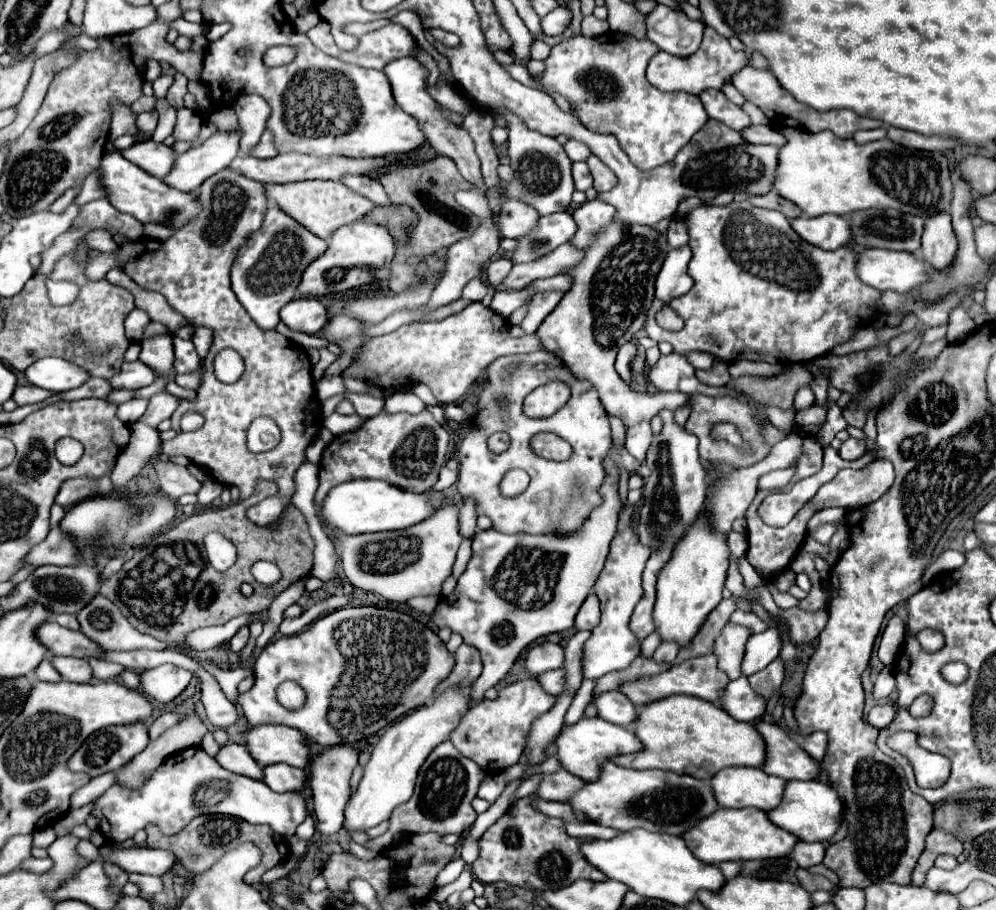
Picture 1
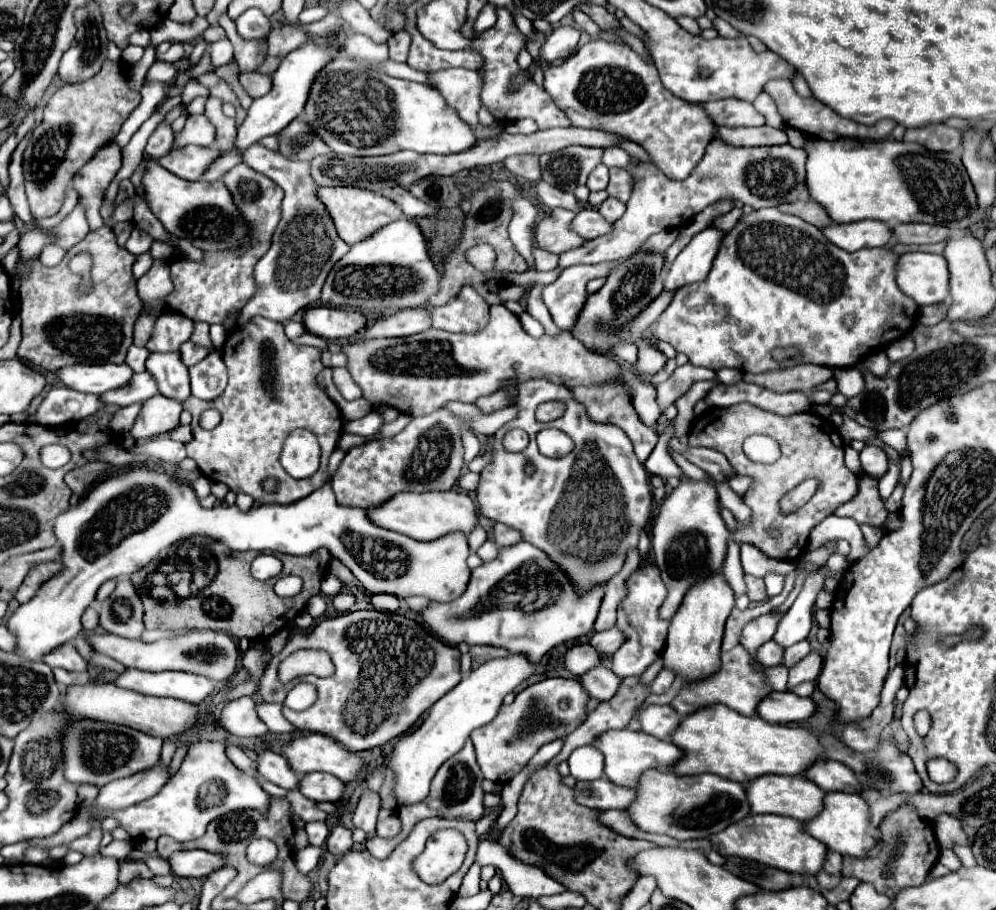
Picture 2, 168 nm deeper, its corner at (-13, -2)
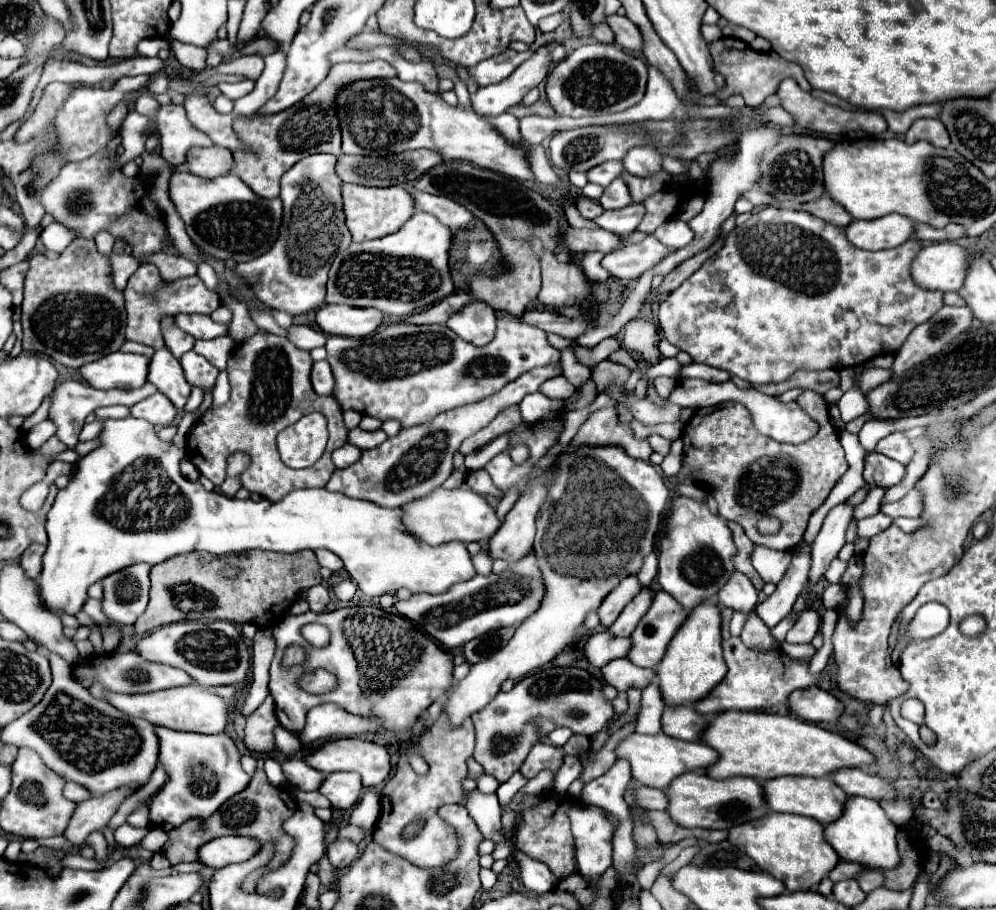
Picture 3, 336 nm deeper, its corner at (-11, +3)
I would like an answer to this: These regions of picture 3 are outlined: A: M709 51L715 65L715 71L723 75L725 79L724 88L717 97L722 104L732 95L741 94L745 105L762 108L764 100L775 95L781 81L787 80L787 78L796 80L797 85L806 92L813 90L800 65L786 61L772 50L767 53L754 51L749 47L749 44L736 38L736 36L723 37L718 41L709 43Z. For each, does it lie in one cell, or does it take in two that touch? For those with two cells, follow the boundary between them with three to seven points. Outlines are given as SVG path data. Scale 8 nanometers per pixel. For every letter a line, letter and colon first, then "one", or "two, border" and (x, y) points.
A: one

